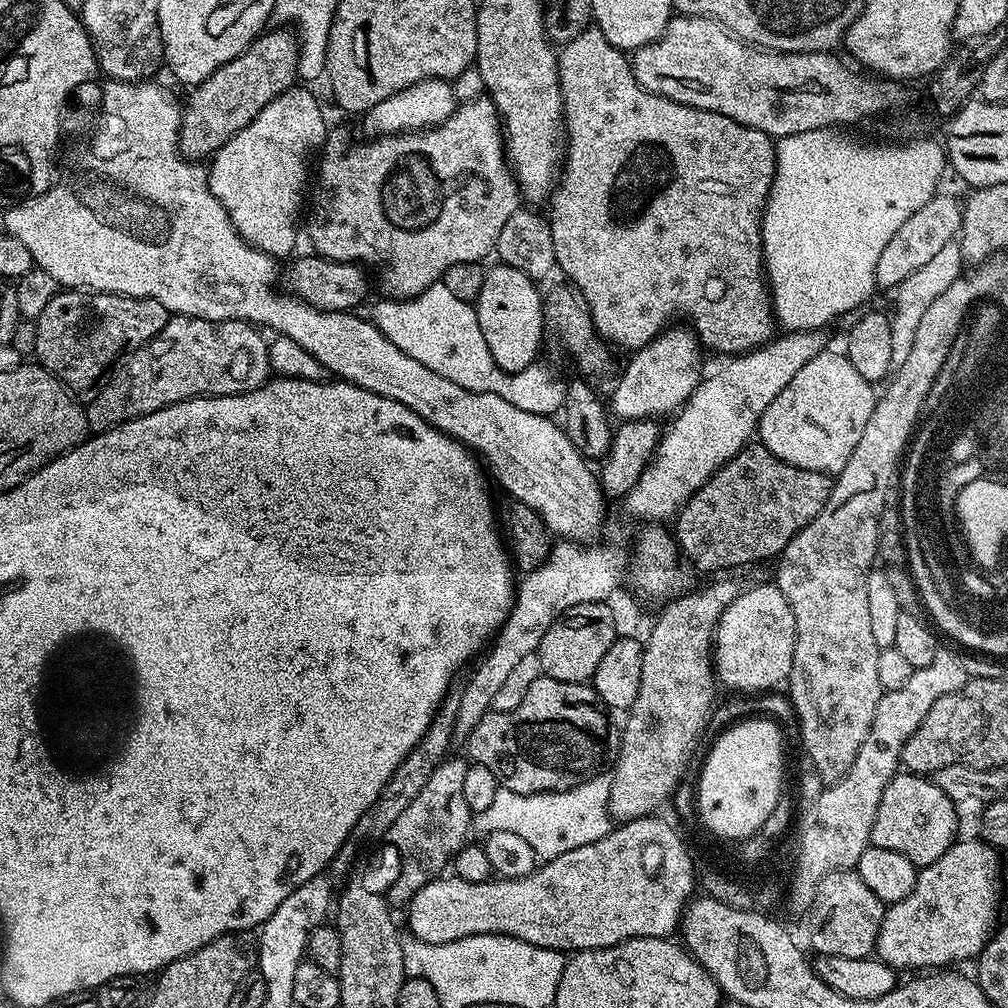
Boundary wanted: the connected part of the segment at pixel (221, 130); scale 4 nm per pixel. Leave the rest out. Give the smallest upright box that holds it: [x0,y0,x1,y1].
[180,28,299,162]

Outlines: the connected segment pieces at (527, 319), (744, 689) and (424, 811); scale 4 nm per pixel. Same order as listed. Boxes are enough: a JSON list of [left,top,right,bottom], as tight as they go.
[[474,263,546,372],[714,583,794,694],[387,758,474,905]]

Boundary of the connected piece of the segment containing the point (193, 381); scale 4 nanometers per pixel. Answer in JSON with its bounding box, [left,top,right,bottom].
[86,315,272,433]

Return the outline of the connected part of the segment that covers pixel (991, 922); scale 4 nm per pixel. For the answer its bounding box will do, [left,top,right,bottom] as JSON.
[874,838,1001,970]

